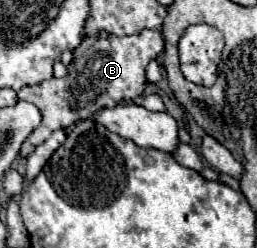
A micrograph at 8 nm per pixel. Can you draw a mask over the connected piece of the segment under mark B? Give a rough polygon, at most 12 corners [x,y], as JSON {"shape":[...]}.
{"shape":[[157,29],[85,37],[67,77],[23,87],[43,111],[21,145],[143,95]]}

